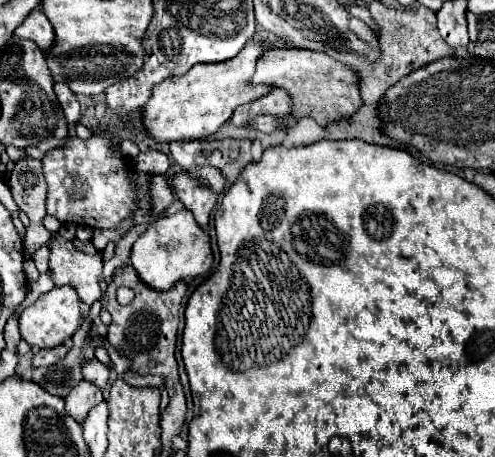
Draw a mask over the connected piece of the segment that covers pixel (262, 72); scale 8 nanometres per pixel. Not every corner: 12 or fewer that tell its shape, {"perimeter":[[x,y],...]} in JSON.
{"perimeter":[[275,46],[251,82],[285,90],[291,116],[351,116],[355,70],[323,52]]}

